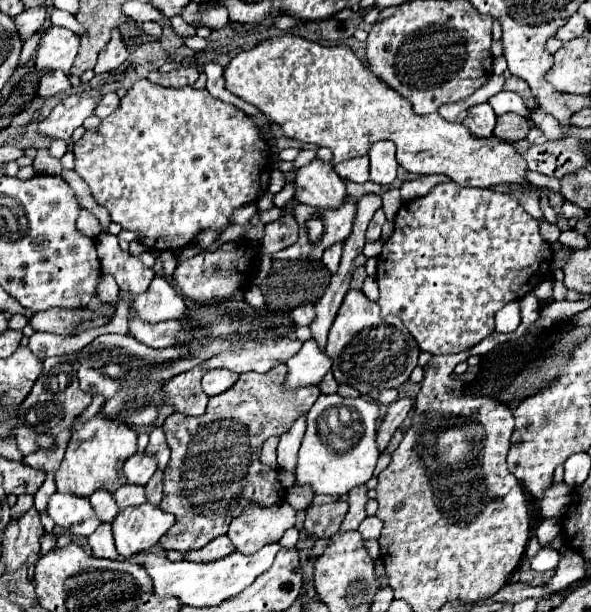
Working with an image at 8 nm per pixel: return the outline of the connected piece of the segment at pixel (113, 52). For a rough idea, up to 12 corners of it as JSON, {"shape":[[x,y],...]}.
{"shape":[[118,31],[98,55],[94,73],[114,71],[128,59],[128,45]]}

